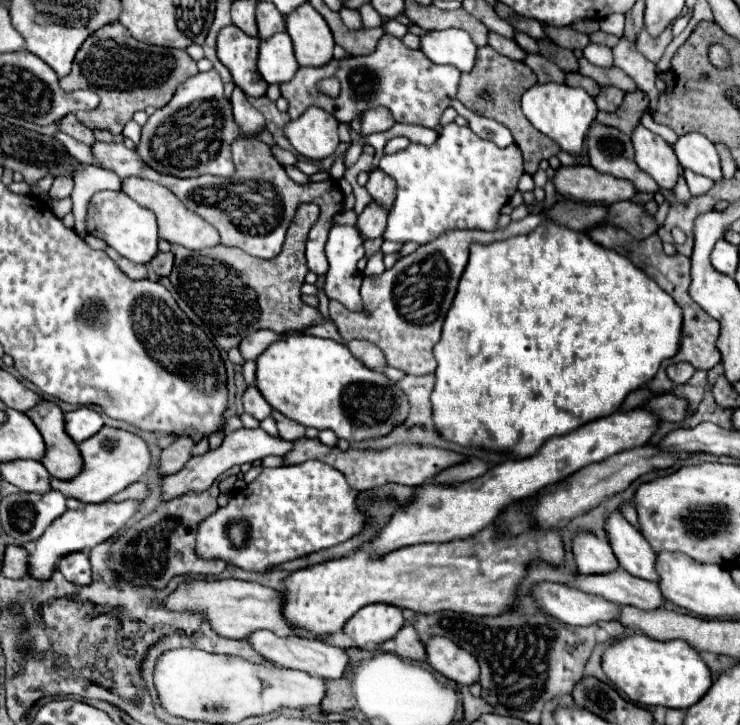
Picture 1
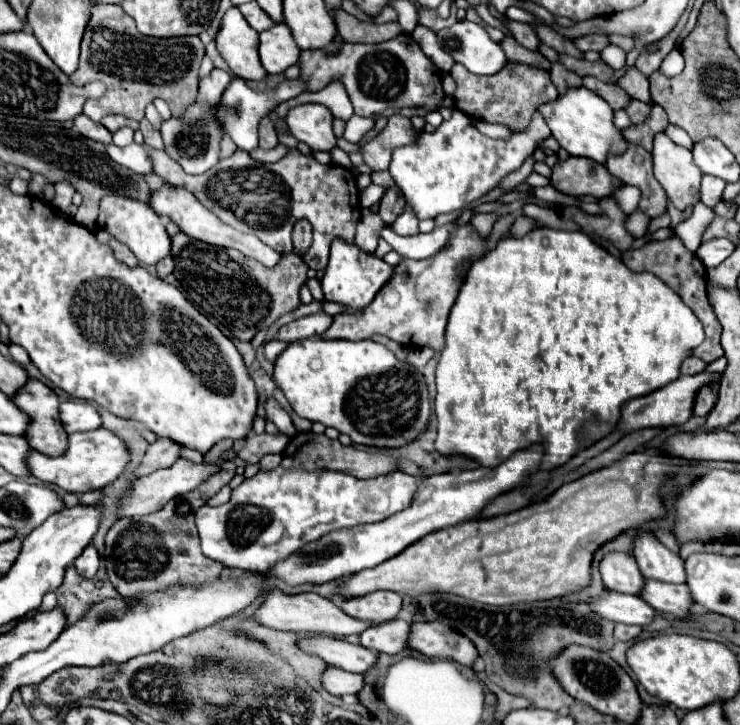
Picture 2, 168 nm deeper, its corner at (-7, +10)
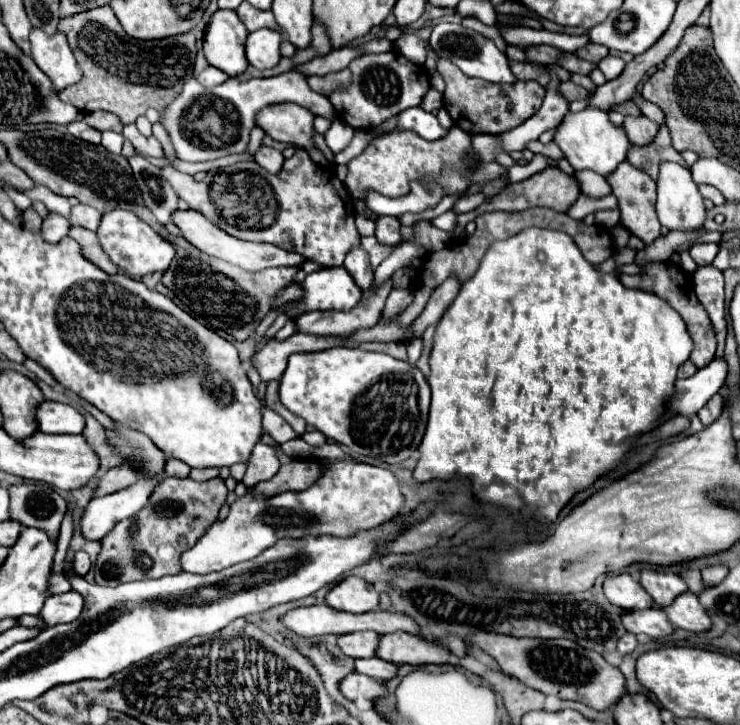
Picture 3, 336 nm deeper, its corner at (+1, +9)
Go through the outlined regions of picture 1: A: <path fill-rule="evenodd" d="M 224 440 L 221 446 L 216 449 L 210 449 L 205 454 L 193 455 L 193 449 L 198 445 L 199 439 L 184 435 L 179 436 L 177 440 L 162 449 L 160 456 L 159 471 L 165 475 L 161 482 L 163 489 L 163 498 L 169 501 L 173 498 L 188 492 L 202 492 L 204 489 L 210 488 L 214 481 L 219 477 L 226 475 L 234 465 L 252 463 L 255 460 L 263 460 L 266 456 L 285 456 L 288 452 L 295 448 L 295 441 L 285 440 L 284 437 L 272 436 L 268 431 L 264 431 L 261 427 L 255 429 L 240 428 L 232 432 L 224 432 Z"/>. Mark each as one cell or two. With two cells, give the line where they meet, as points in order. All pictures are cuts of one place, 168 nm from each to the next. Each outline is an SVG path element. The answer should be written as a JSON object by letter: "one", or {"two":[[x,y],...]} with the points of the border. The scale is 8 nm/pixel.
{"A":{"two":[[193,455],[181,469],[165,475]]}}

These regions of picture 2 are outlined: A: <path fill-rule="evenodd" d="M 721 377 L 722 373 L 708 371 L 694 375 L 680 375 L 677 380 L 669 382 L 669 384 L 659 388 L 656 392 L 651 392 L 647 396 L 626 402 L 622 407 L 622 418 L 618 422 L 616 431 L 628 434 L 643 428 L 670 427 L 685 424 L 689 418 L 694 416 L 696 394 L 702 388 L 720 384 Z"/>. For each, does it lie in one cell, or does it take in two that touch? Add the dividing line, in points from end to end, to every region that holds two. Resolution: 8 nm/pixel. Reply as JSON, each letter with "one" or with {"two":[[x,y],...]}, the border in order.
{"A":"one"}

